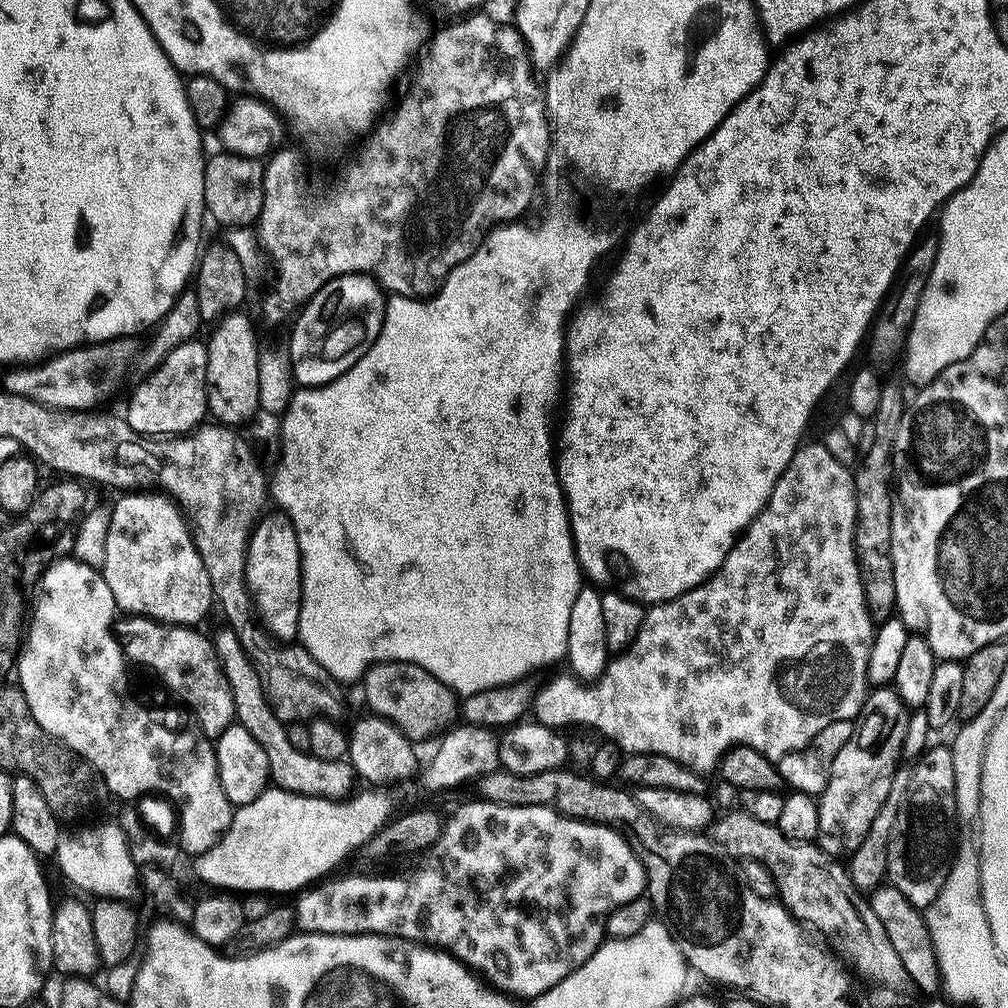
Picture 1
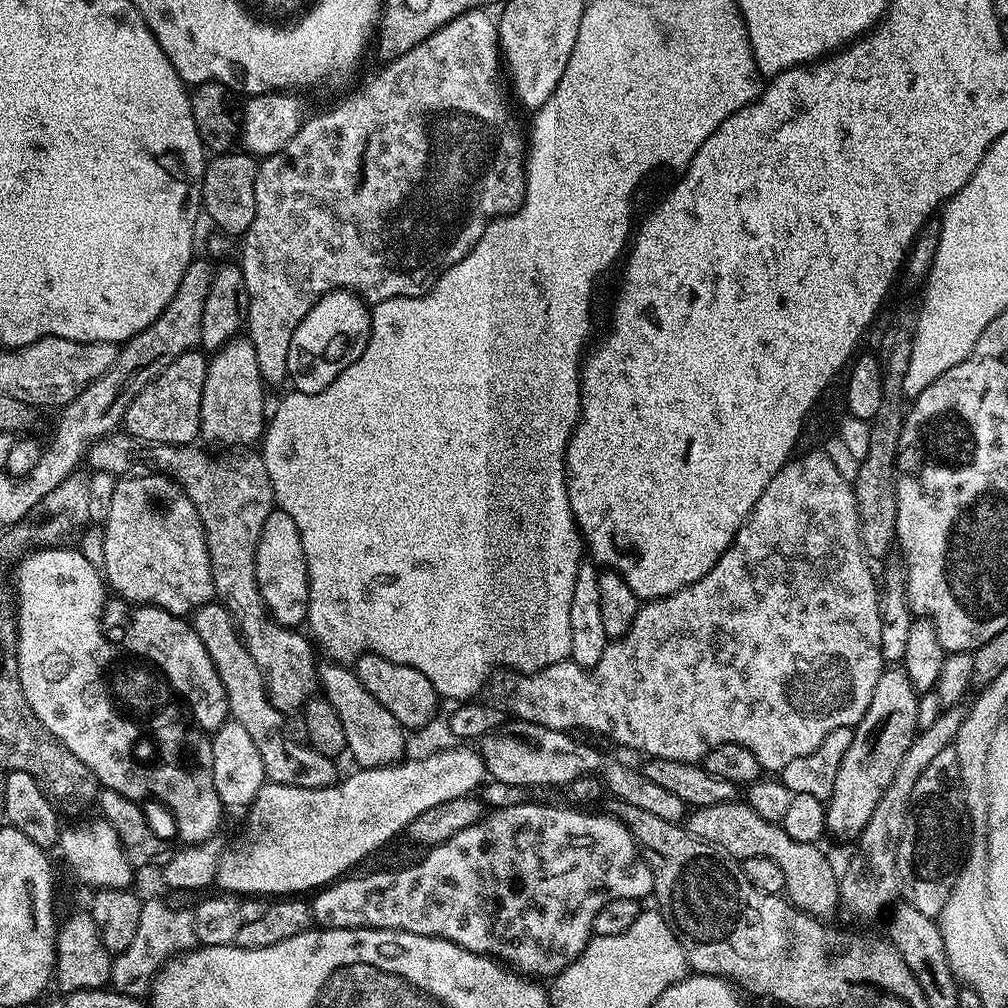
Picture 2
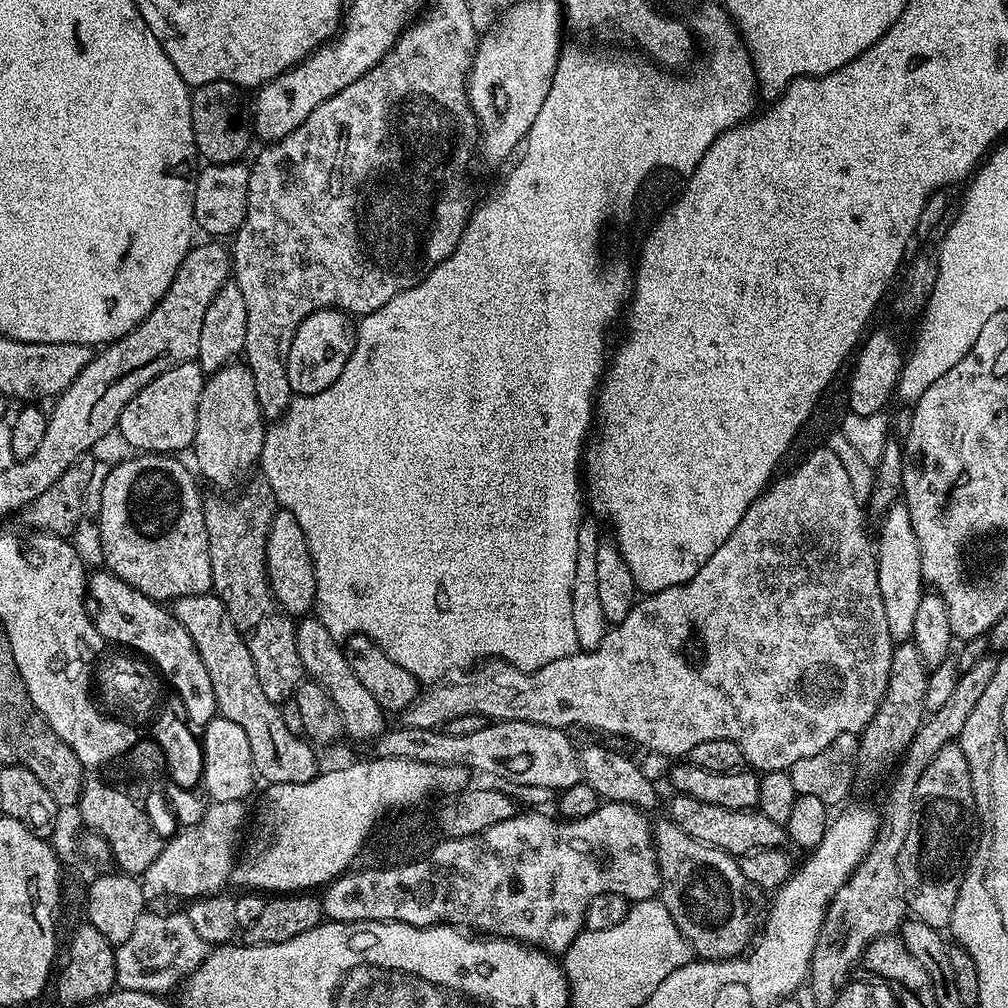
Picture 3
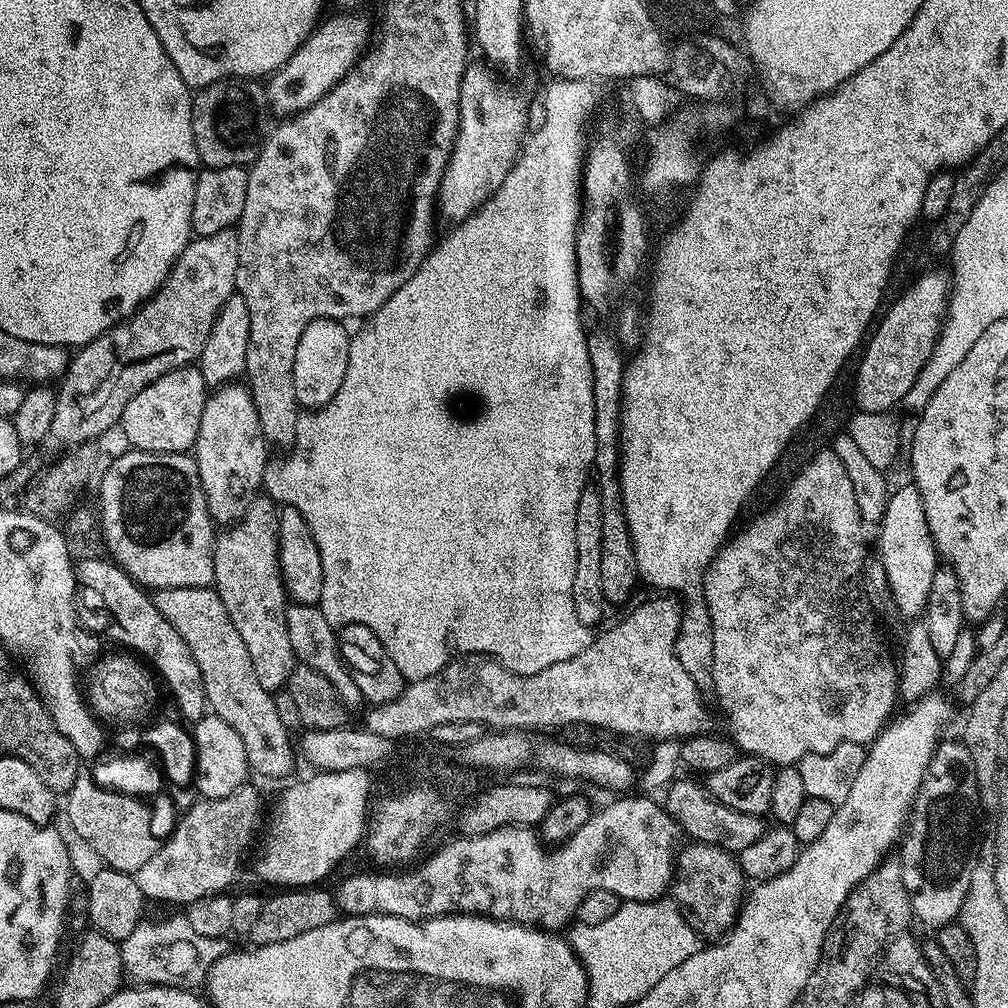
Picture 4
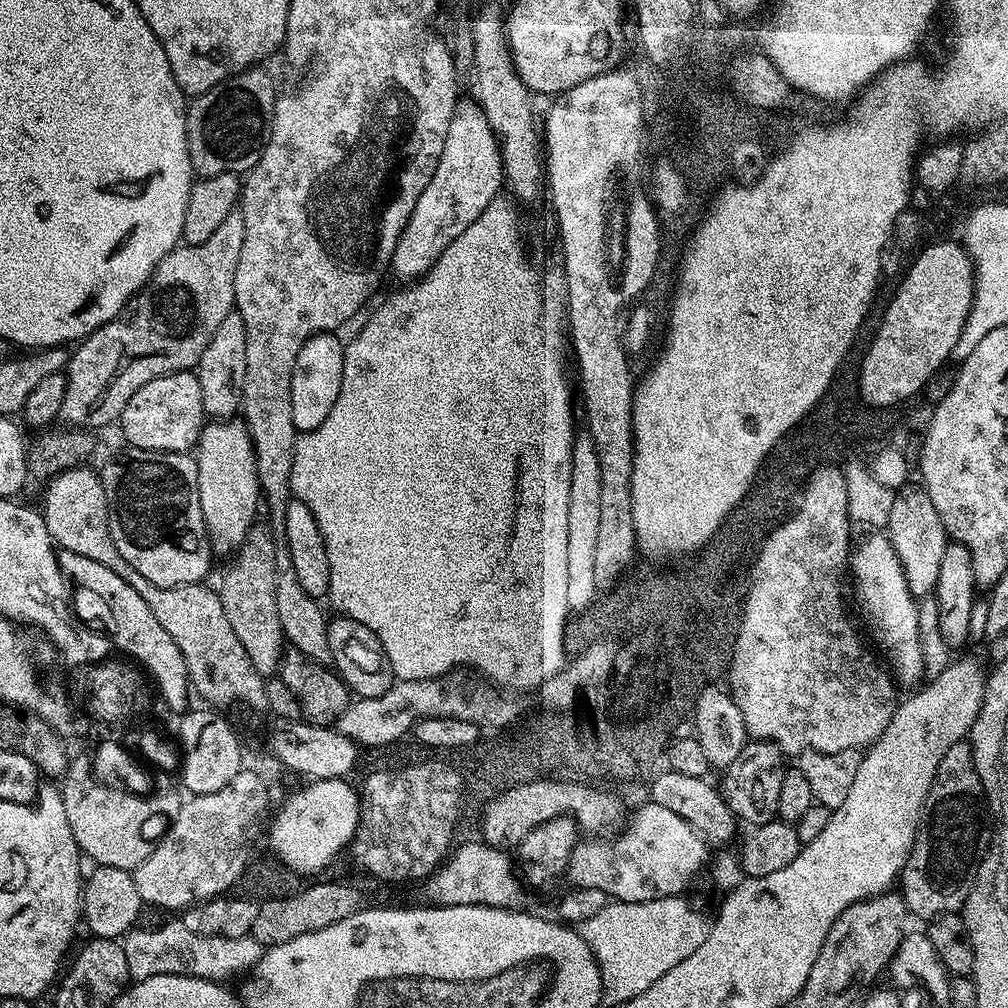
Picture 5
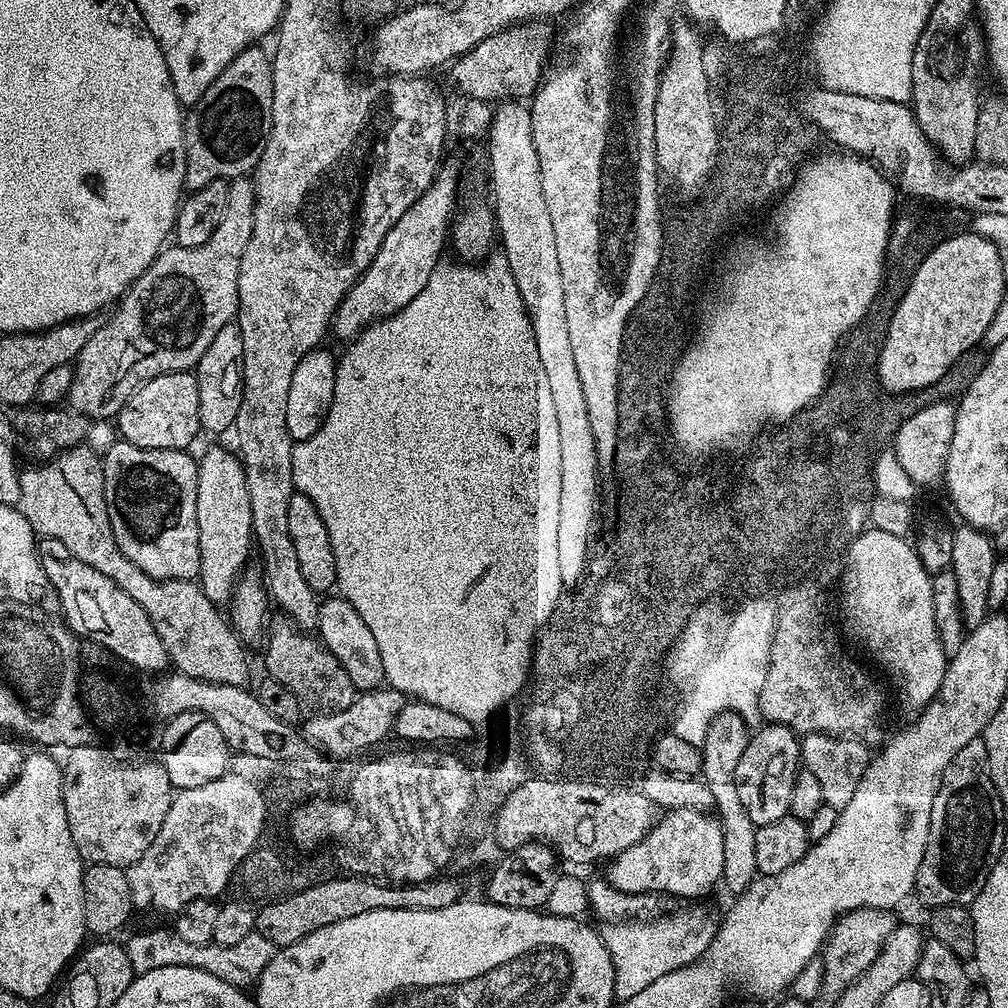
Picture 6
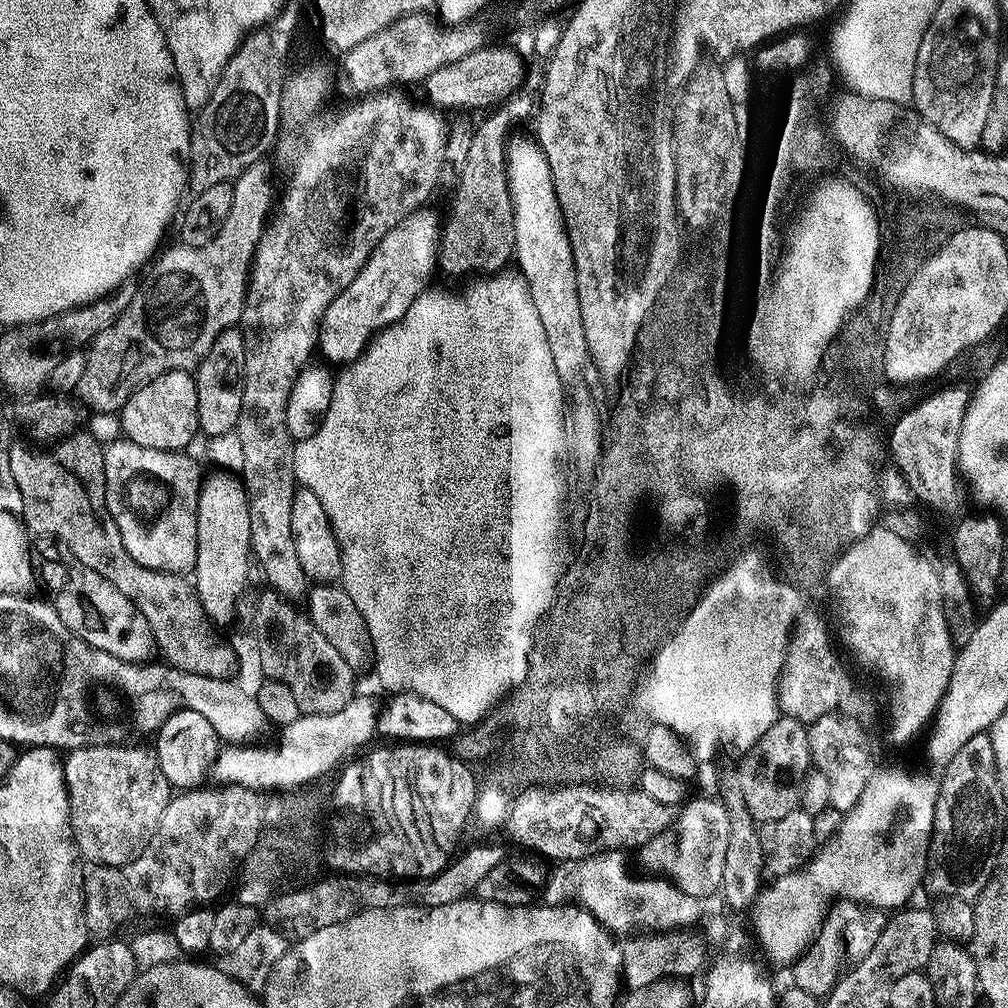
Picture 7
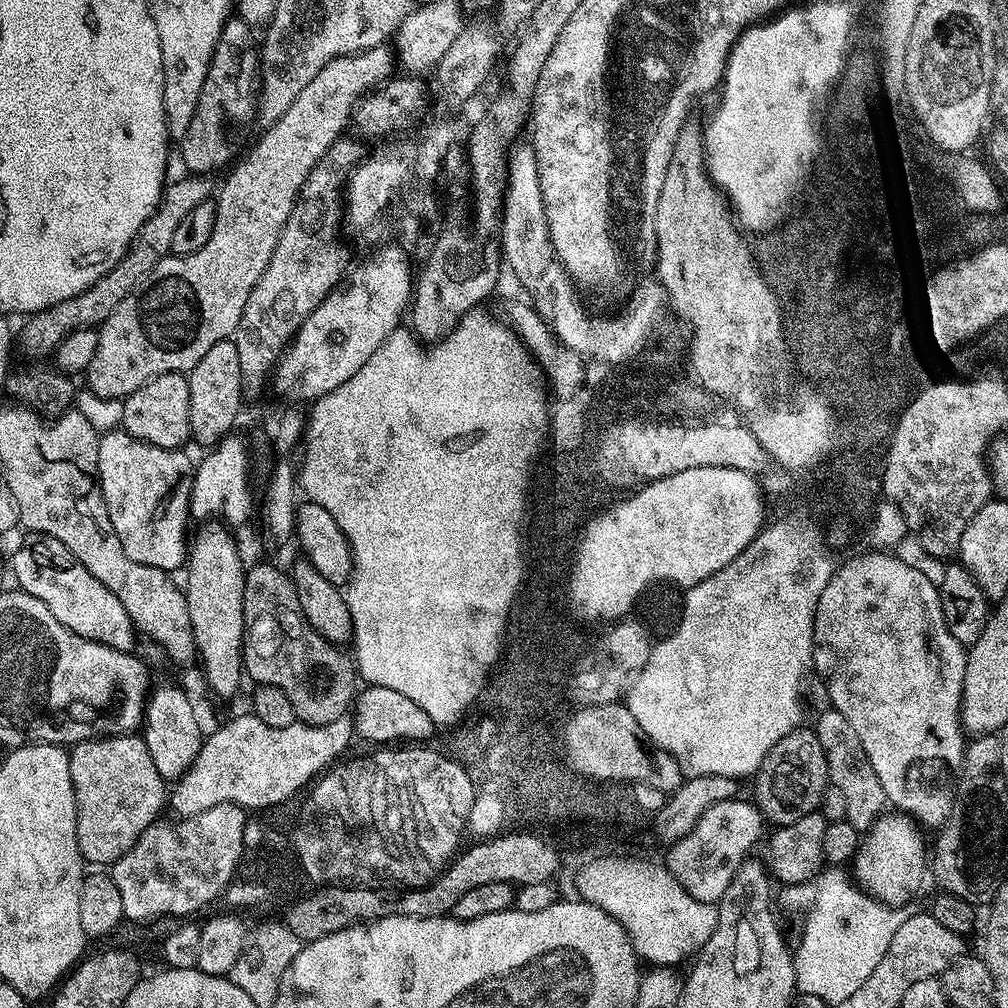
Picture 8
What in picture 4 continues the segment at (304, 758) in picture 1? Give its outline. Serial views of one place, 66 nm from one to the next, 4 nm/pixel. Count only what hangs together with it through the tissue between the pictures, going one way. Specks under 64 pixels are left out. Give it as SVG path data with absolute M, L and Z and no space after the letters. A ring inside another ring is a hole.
M215 587L157 588L151 593L151 598L162 618L182 634L182 642L186 642L190 654L194 654L198 674L202 674L208 708L222 718L222 722L234 726L238 738L242 738L242 746L246 746L249 769L255 775L257 772L272 780L290 775L298 761L297 753L292 753L290 732L278 718L273 693L267 692L254 675L250 653L246 651L234 622L230 622L230 614L226 614L226 606L222 606L222 598L218 598Z

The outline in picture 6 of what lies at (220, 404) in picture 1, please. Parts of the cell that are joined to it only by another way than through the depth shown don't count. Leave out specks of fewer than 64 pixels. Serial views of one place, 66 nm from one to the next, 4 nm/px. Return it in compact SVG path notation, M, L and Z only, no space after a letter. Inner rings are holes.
M212 448L198 460L198 546L200 575L198 583L206 598L217 602L232 599L238 577L245 571L248 551L253 551L250 490L246 486L244 465L235 451Z

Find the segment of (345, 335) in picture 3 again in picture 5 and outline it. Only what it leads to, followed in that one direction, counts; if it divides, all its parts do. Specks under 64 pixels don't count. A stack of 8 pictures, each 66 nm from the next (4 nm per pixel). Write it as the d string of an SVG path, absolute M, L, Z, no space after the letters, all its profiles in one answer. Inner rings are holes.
M319 332L311 336L298 350L298 362L294 362L294 378L290 378L290 402L294 402L294 426L297 433L318 430L322 422L326 422L326 414L334 410L334 402L338 402L338 394L342 390L342 374L344 373L344 350L346 344L332 332Z

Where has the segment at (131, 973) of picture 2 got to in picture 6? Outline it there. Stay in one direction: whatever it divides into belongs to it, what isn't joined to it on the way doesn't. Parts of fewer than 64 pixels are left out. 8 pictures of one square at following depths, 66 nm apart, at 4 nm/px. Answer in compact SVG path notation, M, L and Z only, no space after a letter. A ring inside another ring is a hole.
M168 928L148 930L134 935L126 951L131 960L132 970L135 975L149 973L150 970L160 969L162 966L194 966L204 969L216 978L230 982L236 987L248 988L259 980L262 970L269 964L274 955L274 945L265 936L253 931L234 946L222 947L221 944L200 944L186 941L181 935Z

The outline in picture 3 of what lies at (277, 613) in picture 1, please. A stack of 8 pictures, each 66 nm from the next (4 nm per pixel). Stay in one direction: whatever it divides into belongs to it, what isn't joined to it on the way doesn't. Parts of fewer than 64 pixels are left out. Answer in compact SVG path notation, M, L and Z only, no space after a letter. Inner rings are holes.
M283 510L274 514L270 534L266 538L266 566L272 593L281 609L293 618L309 615L316 606L314 562L310 546L306 546L306 534L302 534L302 526L298 526L298 518L294 518L294 514Z

